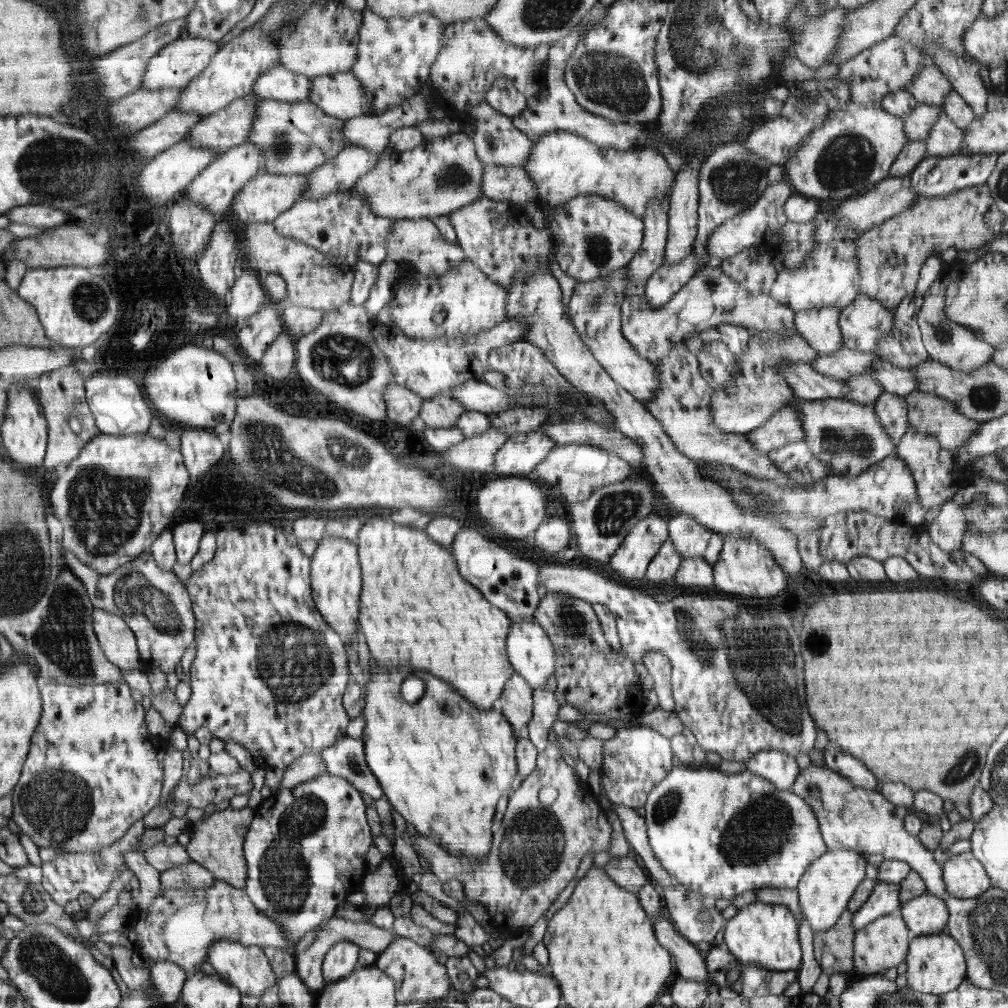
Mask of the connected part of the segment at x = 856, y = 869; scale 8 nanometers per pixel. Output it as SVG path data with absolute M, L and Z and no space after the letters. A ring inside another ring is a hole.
M852 850L826 851L817 858L798 882L799 905L806 914L814 933L830 930L843 912L847 910L850 897L858 885L866 879L866 857Z

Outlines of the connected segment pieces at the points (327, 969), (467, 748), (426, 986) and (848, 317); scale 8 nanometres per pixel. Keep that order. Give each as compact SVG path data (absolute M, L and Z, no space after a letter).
M352 941L335 944L324 956L324 984L336 983L358 968L360 945Z
M371 659L370 662L372 677L371 682L368 684L367 696L365 698L366 708L362 714L366 722L362 740L364 741L366 762L383 789L383 794L388 797L388 802L392 808L406 820L409 826L416 829L421 835L428 837L437 845L446 847L448 854L452 854L452 856L470 856L474 860L486 858L490 854L490 848L492 848L492 818L494 818L494 812L496 812L496 804L498 804L498 800L502 796L509 796L510 784L512 784L514 774L516 774L516 763L518 760L514 760L514 746L516 746L516 742L512 738L513 727L503 718L499 709L480 710L478 706L474 706L472 702L464 699L462 695L458 695L452 689L452 686L438 680L438 678L434 678L434 676L430 676L430 674L422 674L420 676L424 682L424 693L418 702L410 703L402 698L401 689L404 680L406 680L409 674L416 674L417 671L408 671L407 669L384 671L375 666L374 660Z
M396 935L390 947L379 953L374 966L395 979L399 1004L450 999L448 994L452 982L448 978L446 966L436 960L436 954L424 949L410 938Z
M858 294L852 305L841 310L838 326L845 348L872 351L892 331L893 310L884 309L877 301L872 296Z

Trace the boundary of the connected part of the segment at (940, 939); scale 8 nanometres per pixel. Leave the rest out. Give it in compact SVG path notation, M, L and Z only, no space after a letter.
M949 935L912 936L905 962L907 964L907 986L924 994L943 995L956 990L966 974L967 964L963 949Z

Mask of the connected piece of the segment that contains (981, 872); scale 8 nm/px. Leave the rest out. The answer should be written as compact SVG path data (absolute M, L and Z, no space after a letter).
M972 852L950 855L942 864L944 886L956 898L976 898L992 888L991 878Z

